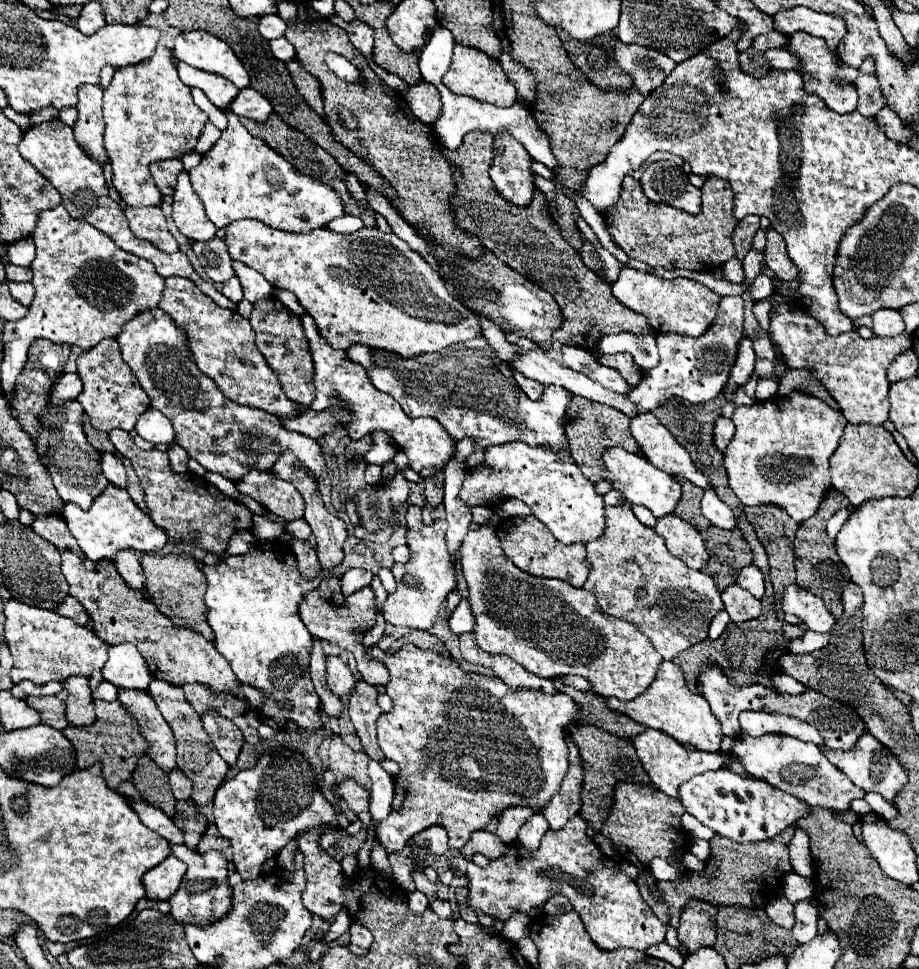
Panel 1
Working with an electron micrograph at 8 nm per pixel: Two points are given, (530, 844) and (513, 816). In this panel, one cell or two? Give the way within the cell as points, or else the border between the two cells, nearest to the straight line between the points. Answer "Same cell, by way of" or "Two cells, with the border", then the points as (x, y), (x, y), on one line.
Two cells, with the border (517, 840), (518, 831), (520, 830), (520, 827), (524, 824), (524, 821), (526, 821), (528, 817), (531, 817), (533, 814), (535, 814)

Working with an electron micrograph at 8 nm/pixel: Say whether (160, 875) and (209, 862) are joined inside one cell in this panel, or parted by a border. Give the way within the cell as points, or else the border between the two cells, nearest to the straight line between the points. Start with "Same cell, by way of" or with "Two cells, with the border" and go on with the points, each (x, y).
Two cells, with the border (169, 900), (180, 888), (185, 870), (187, 870), (187, 865), (171, 854)

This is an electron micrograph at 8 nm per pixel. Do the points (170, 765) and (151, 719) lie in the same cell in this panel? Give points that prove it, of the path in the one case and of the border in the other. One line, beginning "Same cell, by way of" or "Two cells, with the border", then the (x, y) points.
Same cell, by way of (171, 757)

